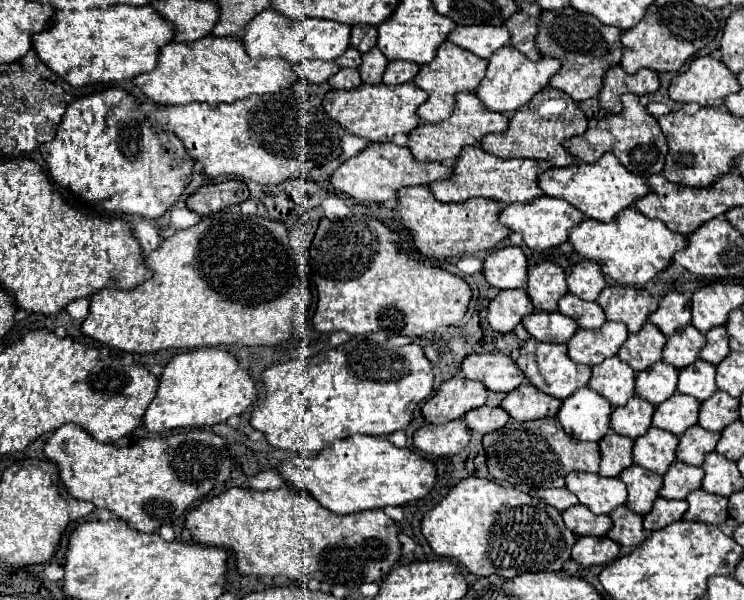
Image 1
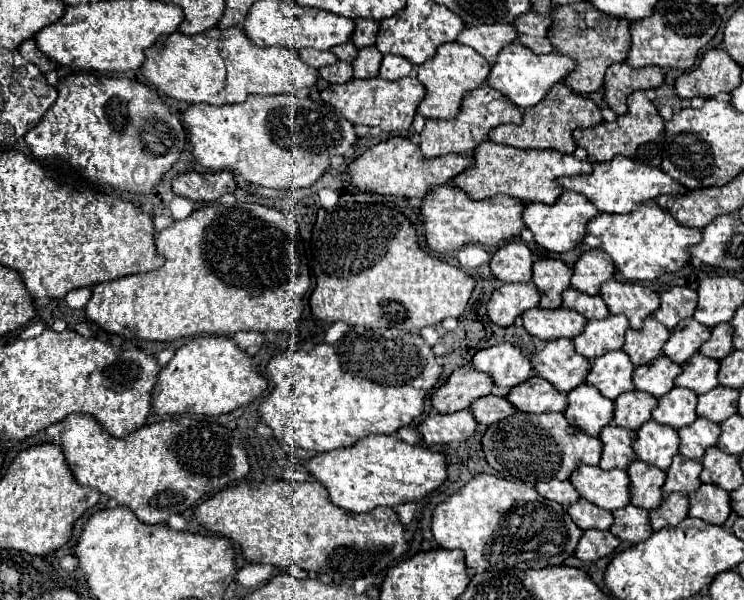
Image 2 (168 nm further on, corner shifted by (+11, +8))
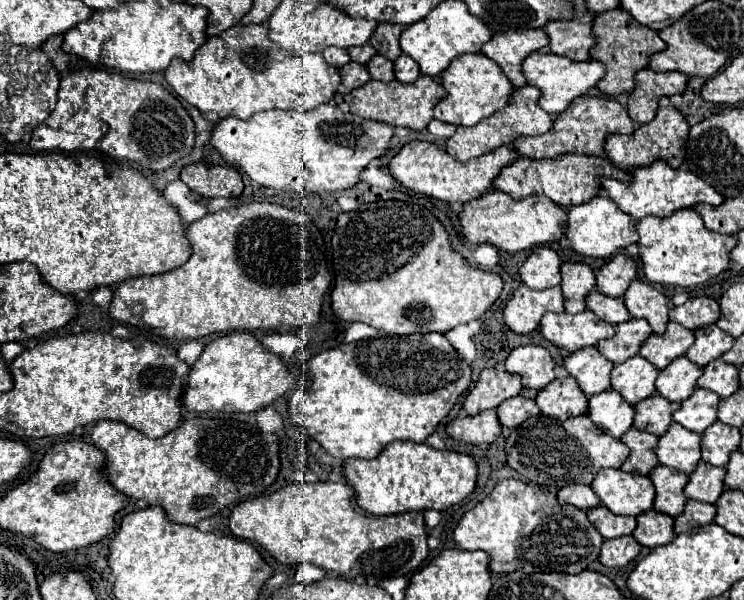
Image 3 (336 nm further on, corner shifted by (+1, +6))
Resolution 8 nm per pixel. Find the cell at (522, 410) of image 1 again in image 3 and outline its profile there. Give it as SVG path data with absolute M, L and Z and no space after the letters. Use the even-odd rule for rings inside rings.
M573 376L557 378L551 384L547 384L539 392L537 404L543 414L553 416L557 420L567 420L571 416L587 414L585 392L579 388Z

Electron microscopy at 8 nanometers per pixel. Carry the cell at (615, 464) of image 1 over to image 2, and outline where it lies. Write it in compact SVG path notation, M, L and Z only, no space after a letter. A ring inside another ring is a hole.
M611 424L605 426L605 430L601 430L599 438L603 442L603 452L599 462L603 470L613 470L613 468L625 470L637 458L631 448L631 440L635 438L633 430L625 430Z

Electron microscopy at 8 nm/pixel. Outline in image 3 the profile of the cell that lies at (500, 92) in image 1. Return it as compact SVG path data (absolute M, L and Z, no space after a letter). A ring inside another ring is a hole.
M537 50L537 52L529 54L527 60L523 62L523 74L529 80L529 84L533 84L541 90L539 106L543 110L547 110L551 116L557 116L557 114L565 112L577 96L585 96L593 86L597 86L599 78L605 76L605 66L597 60L575 62L575 60L565 58L565 56L557 56L551 52Z

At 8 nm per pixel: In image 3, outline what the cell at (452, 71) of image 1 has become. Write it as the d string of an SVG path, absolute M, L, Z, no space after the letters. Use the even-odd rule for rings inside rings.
M463 54L455 58L451 68L441 74L441 82L447 90L447 98L435 106L435 118L457 126L475 126L483 118L505 108L513 94L513 86L503 70L485 54Z

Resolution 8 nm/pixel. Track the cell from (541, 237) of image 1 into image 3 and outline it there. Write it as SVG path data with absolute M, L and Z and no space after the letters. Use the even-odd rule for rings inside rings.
M595 196L587 204L571 206L567 212L569 220L565 224L567 228L567 238L571 242L571 248L583 256L593 256L593 258L609 258L617 250L627 248L631 244L637 244L639 234L635 232L635 220L627 216L625 212L619 210L619 206L607 198L607 196Z

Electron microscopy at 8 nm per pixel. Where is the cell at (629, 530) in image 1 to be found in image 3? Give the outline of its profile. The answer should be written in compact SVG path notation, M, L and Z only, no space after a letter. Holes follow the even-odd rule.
M649 510L637 516L637 528L633 536L641 546L647 546L647 548L665 546L665 544L671 544L671 540L675 540L673 526L675 526L675 520L671 516L659 514L657 510Z

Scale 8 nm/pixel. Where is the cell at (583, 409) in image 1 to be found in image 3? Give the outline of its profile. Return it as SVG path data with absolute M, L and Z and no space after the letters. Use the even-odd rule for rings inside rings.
M615 390L589 398L589 418L595 420L597 428L603 428L603 432L611 434L613 438L621 438L633 426L633 416L635 408Z

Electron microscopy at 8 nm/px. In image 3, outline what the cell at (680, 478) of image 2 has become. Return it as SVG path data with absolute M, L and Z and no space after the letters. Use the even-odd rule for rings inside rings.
M699 462L697 470L689 478L689 484L685 486L685 496L691 500L715 504L715 500L725 490L725 484L723 484L725 474L727 474L725 468L717 468L707 462Z

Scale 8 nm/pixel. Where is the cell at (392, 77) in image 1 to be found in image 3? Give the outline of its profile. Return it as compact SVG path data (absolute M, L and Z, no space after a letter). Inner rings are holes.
M401 54L395 60L395 76L399 82L415 82L421 76L419 64L413 58L409 58L407 54Z

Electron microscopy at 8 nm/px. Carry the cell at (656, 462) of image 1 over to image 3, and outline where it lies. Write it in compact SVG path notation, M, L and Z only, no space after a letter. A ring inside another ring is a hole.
M673 422L667 434L659 438L655 454L663 466L691 474L701 460L701 434Z

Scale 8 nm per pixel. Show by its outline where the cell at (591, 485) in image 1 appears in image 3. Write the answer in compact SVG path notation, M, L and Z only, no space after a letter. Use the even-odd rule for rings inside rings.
M605 468L597 474L591 488L613 514L639 516L653 508L655 486L651 478L643 474Z

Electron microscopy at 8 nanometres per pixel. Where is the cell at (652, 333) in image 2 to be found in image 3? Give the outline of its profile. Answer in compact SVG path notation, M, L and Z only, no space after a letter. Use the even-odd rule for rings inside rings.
M669 322L665 334L651 334L647 342L643 342L641 356L649 360L651 364L655 364L659 370L663 370L675 358L683 356L691 348L693 342L695 342L695 336L689 328Z

